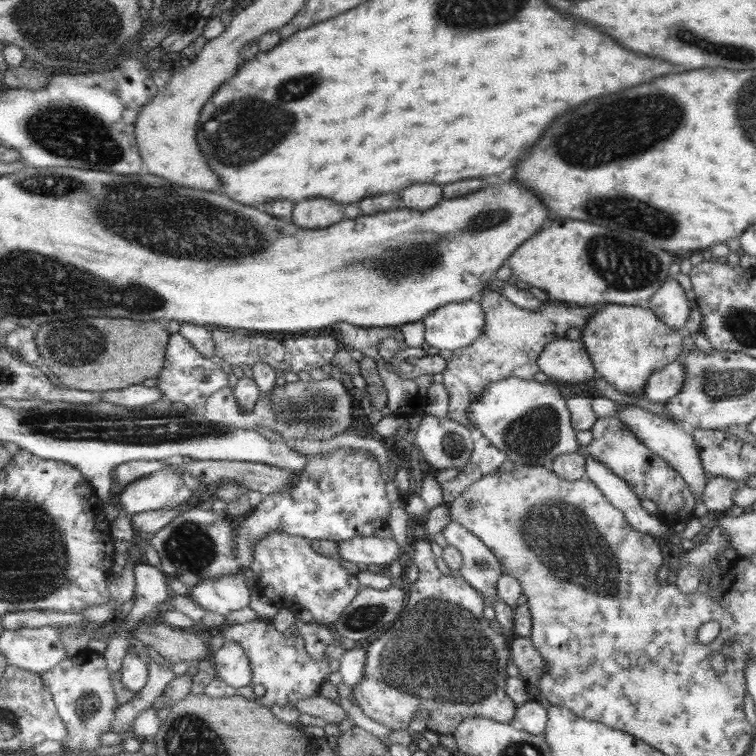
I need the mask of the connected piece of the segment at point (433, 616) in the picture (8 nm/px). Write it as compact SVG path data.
M417 540L409 548L409 557L418 567L419 577L407 584L408 601L394 628L383 633L367 649L367 668L361 684L352 687L352 698L367 716L392 730L407 730L419 710L427 710L427 729L453 735L465 718L481 716L504 723L513 723L518 705L507 694L507 664L511 662L511 642L507 635L491 628L485 618L487 599L461 575L447 576L439 570L431 544Z

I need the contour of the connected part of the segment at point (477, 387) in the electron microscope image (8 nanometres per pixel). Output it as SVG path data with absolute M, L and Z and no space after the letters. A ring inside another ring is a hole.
M486 290L486 293L481 298L477 298L476 301L480 302L486 310L488 321L486 330L483 332L482 338L479 338L479 341L476 341L473 345L452 352L453 356L448 361L448 368L442 373L442 383L449 394L449 407L447 411L449 416L454 421L467 426L473 433L479 434L478 427L472 422L471 417L469 417L469 408L475 404L473 400L477 398L477 402L479 402L479 398L485 394L487 386L493 384L493 382L501 382L511 377L531 380L535 374L540 372L538 358L541 357L543 350L546 350L546 346L565 339L567 330L571 327L579 330L587 327L590 319L597 314L598 308L593 308L593 305L547 301L547 304L541 310L525 310L525 308L510 302L503 294L488 290Z

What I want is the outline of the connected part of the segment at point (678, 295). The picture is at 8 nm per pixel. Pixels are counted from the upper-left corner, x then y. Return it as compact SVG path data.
M675 278L662 282L662 287L649 300L649 309L671 329L684 329L689 320L689 302Z

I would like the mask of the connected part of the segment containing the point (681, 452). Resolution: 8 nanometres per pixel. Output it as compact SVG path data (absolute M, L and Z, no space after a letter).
M631 404L621 405L621 409L619 409L619 413L616 416L621 418L622 422L625 422L630 427L630 430L642 440L645 446L648 446L649 449L662 459L666 459L669 465L682 475L683 481L687 483L690 490L694 491L697 497L700 497L706 486L708 476L702 466L702 460L695 447L694 440L690 438L686 428L678 423L668 421L660 415L648 412L641 408L641 406Z

